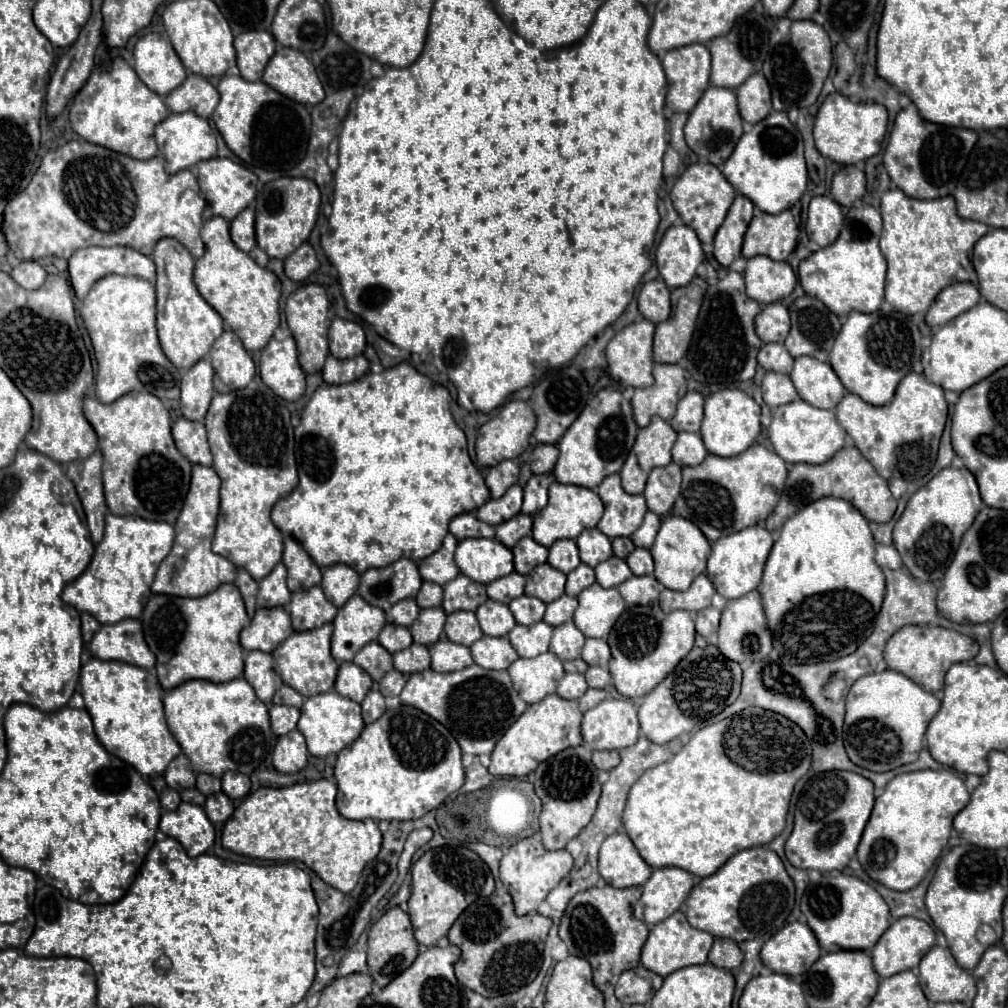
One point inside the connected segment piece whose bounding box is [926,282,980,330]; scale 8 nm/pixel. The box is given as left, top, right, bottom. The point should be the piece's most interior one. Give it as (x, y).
(958, 297)

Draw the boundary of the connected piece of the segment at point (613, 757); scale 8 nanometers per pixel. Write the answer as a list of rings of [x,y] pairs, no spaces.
[[[606,750],[606,752],[594,752],[592,762],[598,770],[612,770],[614,766],[618,766],[620,756],[616,750]]]

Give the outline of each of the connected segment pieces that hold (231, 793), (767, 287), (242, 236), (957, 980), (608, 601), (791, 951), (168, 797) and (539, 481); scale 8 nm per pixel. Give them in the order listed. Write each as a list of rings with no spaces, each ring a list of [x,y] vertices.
[[[226,772],[222,776],[222,790],[228,798],[240,800],[250,792],[250,778],[240,772]]]
[[[754,256],[748,260],[746,272],[746,294],[760,302],[772,304],[788,296],[796,286],[796,276],[788,262],[776,262],[766,256]]]
[[[252,208],[242,210],[242,214],[238,214],[238,218],[234,218],[234,222],[230,222],[230,234],[232,234],[232,242],[242,252],[250,252],[256,246],[256,238],[254,238],[254,210]]]
[[[932,946],[920,961],[920,986],[930,1002],[970,1002],[976,996],[974,978],[956,964],[948,948]]]
[[[598,582],[578,594],[574,624],[586,638],[606,638],[624,612],[624,600],[616,588],[602,588]]]
[[[792,922],[776,932],[762,946],[762,962],[778,974],[796,976],[806,972],[818,958],[822,950],[810,926],[802,922]]]
[[[164,788],[162,794],[160,794],[160,802],[162,802],[162,808],[164,808],[164,810],[176,810],[182,800],[180,800],[180,794],[178,794],[176,790]]]
[[[536,474],[528,480],[524,486],[524,514],[534,514],[542,510],[548,504],[548,486],[550,486],[550,474]]]

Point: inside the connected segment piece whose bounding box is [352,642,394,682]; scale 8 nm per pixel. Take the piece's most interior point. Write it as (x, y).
(376, 660)

